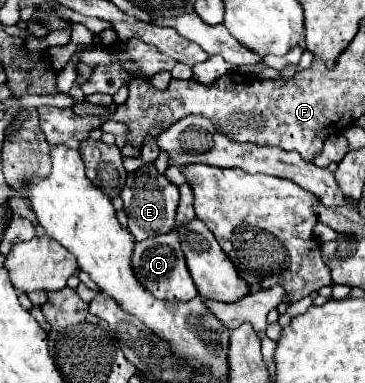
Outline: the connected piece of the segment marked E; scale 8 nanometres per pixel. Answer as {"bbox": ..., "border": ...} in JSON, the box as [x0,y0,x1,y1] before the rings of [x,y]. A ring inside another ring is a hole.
{"bbox":[121,165,179,241],"border":[[[143,165],[127,175],[127,183],[121,189],[121,199],[125,203],[125,213],[129,217],[129,231],[137,241],[173,231],[175,209],[179,205],[179,189],[173,183],[169,183],[165,175],[157,173],[153,165]]]}

